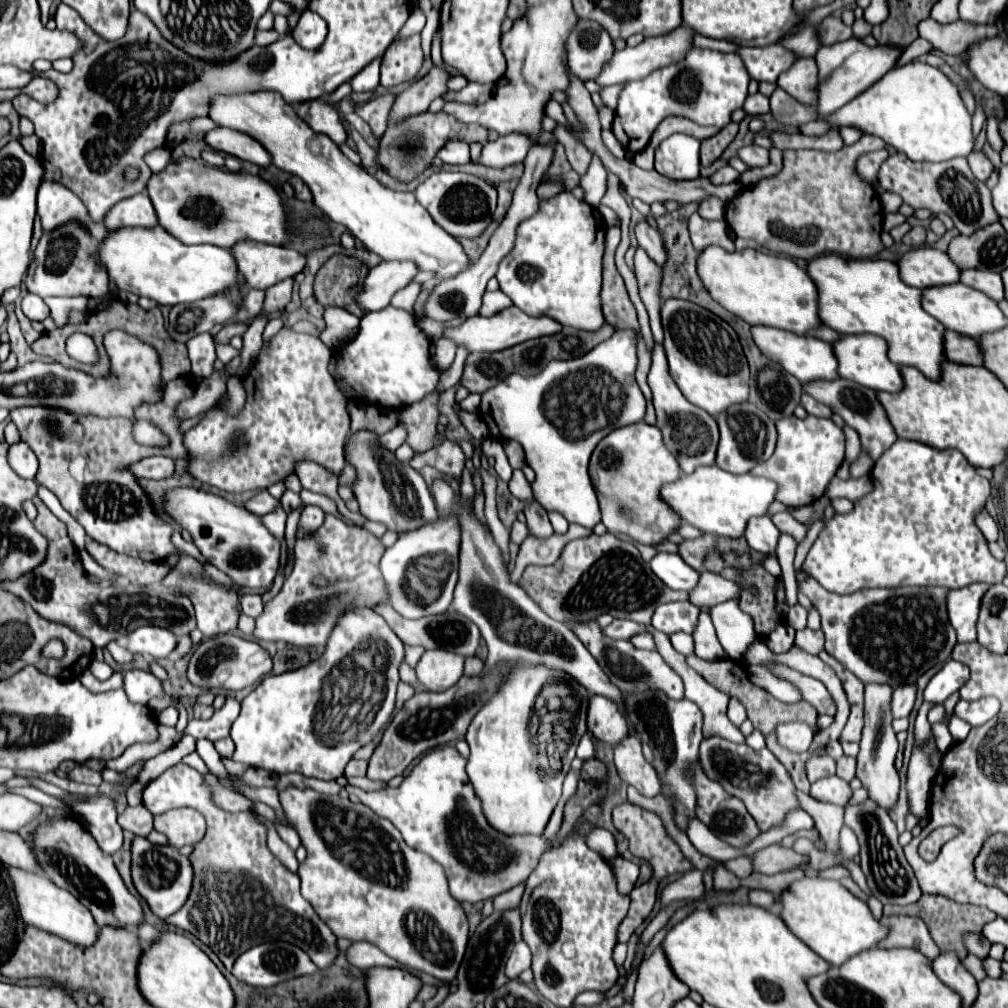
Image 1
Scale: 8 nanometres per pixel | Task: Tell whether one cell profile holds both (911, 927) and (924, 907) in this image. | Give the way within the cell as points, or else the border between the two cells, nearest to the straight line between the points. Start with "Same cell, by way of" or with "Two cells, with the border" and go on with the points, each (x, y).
Two cells, with the border (884, 915), (909, 915), (923, 919), (931, 938), (940, 948), (940, 952)

